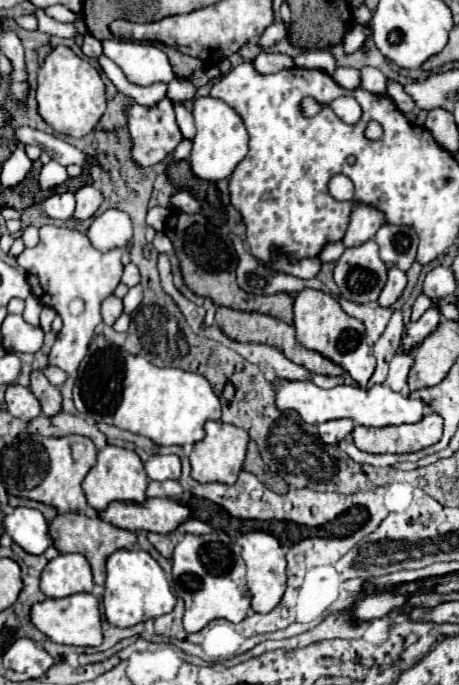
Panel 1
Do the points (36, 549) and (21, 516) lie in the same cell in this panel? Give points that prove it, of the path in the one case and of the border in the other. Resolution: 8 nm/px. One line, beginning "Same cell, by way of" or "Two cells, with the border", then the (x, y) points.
Same cell, by way of (27, 533)

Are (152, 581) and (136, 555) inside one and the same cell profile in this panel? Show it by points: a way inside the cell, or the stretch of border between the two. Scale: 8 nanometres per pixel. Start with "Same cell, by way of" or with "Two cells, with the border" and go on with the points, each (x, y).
Same cell, by way of (150, 575)

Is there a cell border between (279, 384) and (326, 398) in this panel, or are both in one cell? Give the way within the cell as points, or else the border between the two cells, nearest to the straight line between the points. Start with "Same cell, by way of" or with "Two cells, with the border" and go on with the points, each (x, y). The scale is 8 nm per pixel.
Same cell, by way of (302, 395)

